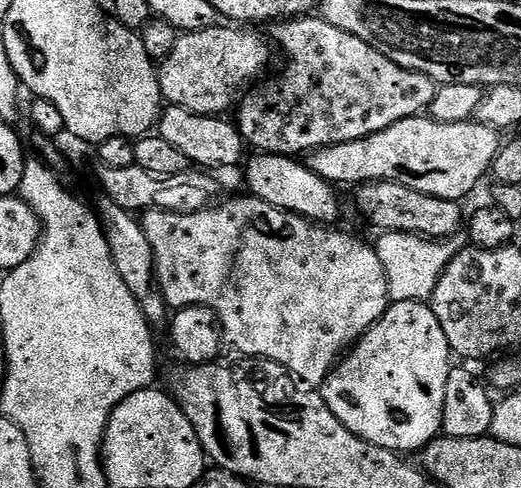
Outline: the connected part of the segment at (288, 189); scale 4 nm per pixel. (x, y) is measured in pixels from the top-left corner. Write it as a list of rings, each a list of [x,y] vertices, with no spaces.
[[[261,152],[247,157],[246,186],[253,197],[264,200],[281,210],[287,210],[289,214],[299,214],[302,218],[308,218],[311,222],[319,224],[334,224],[338,218],[338,194],[331,183],[326,182],[316,172],[310,170],[309,165],[300,161],[297,157],[285,154],[263,154]]]

